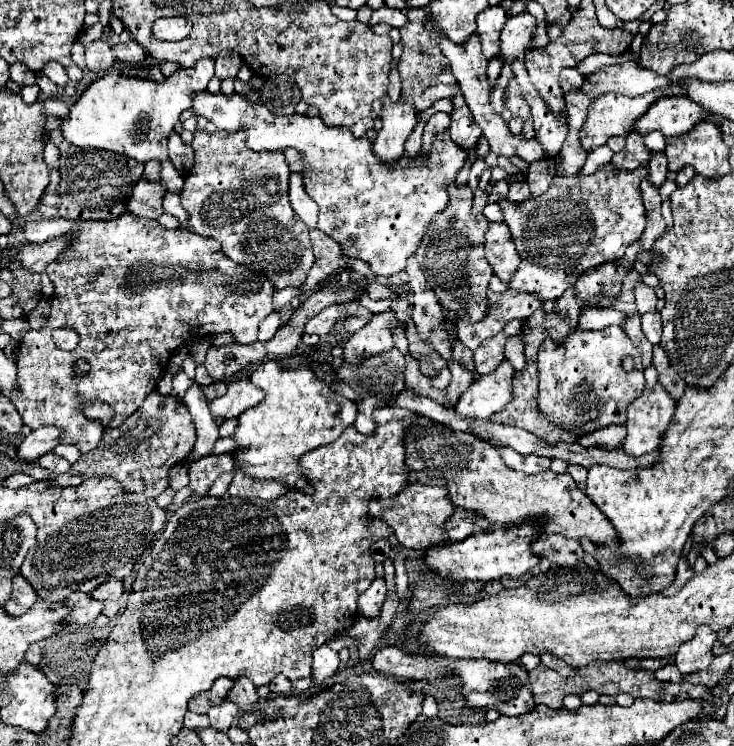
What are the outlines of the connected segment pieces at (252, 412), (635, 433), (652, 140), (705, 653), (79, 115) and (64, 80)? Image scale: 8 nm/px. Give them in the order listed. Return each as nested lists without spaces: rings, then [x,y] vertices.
[[[266,361],[250,373],[250,383],[264,391],[264,399],[238,417],[232,439],[240,449],[228,453],[234,461],[234,469],[240,469],[252,479],[282,481],[290,489],[306,489],[308,483],[296,467],[296,461],[306,451],[332,443],[354,423],[354,401],[332,391],[306,363],[298,369],[280,369],[274,361]]]
[[[656,385],[654,389],[644,389],[642,397],[630,403],[626,429],[628,435],[622,443],[626,455],[646,455],[660,447],[664,431],[676,411],[676,401]]]
[[[648,133],[646,137],[644,137],[644,145],[650,149],[650,151],[664,151],[664,147],[666,147],[666,137],[662,135],[662,133]]]
[[[708,625],[698,627],[694,639],[684,643],[676,653],[676,667],[680,673],[696,673],[710,665],[712,661],[712,645],[716,641],[716,631],[712,631]]]
[[[202,57],[196,62],[194,67],[188,69],[178,69],[174,71],[164,83],[158,81],[146,81],[138,77],[124,77],[118,73],[108,73],[94,83],[88,85],[84,95],[70,107],[68,119],[62,121],[62,135],[78,147],[94,147],[94,149],[108,149],[120,155],[128,155],[140,163],[146,161],[160,161],[160,167],[164,173],[174,173],[174,163],[168,157],[166,149],[166,139],[174,125],[178,123],[178,117],[184,109],[190,107],[190,99],[194,93],[207,89],[208,81],[214,77],[214,59]]]
[[[50,63],[50,65],[46,65],[44,75],[46,75],[48,79],[52,79],[58,87],[64,87],[64,85],[68,85],[68,83],[70,83],[66,69],[64,69],[62,65],[58,65],[58,63]]]

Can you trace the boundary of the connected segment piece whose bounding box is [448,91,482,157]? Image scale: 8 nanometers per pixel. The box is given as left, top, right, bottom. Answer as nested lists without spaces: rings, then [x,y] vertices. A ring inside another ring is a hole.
[[[460,91],[454,95],[452,101],[454,101],[454,111],[452,111],[452,123],[448,133],[456,145],[462,145],[462,149],[466,149],[468,155],[476,157],[474,145],[482,135],[482,131],[478,129],[478,125],[474,125],[474,119],[470,117],[470,109],[466,109],[466,101]]]

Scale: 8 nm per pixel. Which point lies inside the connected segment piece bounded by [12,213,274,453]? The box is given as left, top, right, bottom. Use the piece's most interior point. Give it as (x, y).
(134, 291)

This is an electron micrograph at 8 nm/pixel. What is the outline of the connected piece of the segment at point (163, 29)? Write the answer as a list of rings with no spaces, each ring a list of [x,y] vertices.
[[[164,17],[154,21],[152,37],[162,41],[180,41],[184,39],[192,29],[192,23],[186,17]]]

